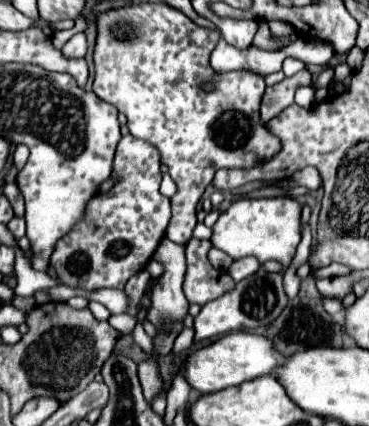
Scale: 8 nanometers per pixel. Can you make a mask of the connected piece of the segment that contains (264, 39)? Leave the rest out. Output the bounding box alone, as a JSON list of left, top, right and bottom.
[253,20,283,50]

